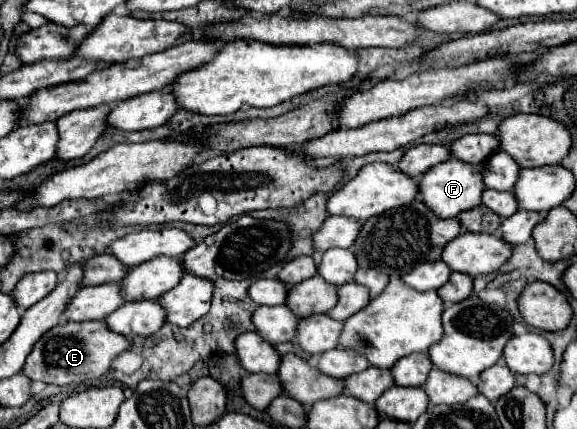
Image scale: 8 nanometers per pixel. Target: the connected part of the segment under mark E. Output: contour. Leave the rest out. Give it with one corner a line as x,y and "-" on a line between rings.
102,320
64,322
50,328
50,332
46,332
46,336
42,336
38,344
34,344
30,356
26,358
22,374
26,374
30,380
42,380
46,384
80,384
84,380
94,380
106,374
110,370
112,358
128,348
130,340
108,330
108,326

